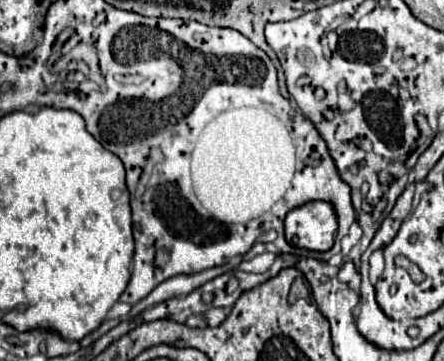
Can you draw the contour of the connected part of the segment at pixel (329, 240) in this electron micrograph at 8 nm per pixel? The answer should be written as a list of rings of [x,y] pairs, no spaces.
[[[313,201],[295,207],[285,217],[285,239],[301,249],[329,251],[337,233],[337,213],[331,203]]]

